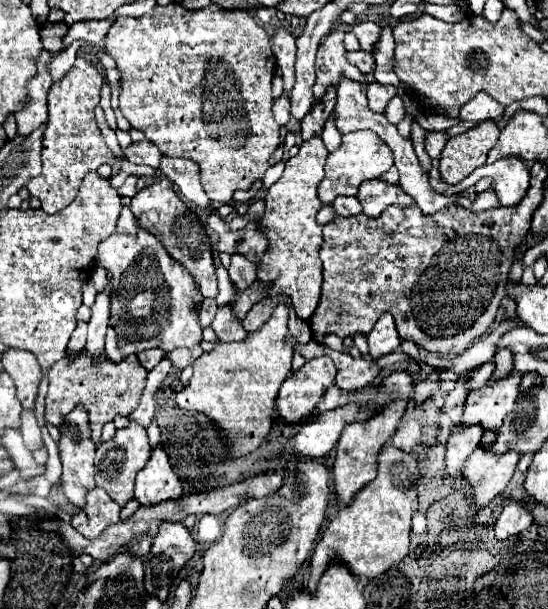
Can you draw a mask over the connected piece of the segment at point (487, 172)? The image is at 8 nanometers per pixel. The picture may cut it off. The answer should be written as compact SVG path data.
M502 158L500 162L484 164L484 166L476 168L456 186L450 186L446 190L446 194L458 194L458 192L474 186L479 178L484 178L484 176L490 176L494 180L494 190L496 190L496 196L502 206L518 204L530 186L528 184L528 180L530 180L528 164L520 162L520 158Z

